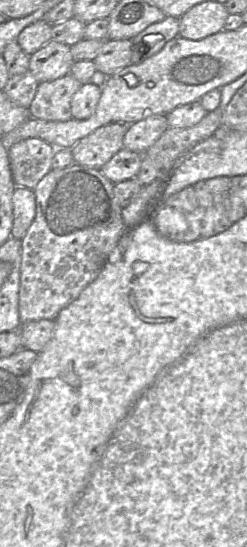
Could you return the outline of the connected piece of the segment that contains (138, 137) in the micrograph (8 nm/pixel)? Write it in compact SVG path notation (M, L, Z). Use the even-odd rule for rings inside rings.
M155 114L128 125L123 148L144 154L169 127L167 115Z

